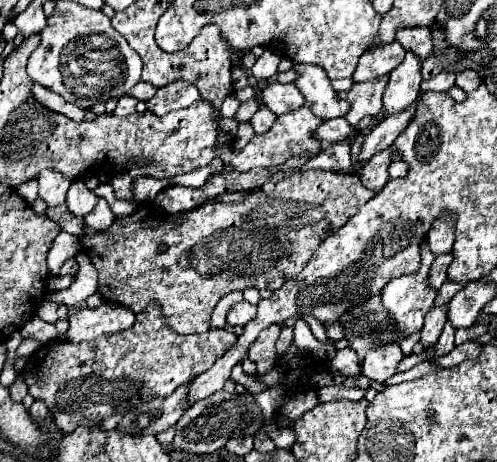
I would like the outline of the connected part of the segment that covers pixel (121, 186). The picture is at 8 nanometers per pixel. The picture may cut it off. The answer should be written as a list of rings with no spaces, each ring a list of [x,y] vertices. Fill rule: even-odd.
[[[123,173],[123,175],[113,175],[111,183],[113,183],[115,195],[117,195],[119,199],[131,199],[131,183],[133,183],[131,175],[127,175],[127,173]]]

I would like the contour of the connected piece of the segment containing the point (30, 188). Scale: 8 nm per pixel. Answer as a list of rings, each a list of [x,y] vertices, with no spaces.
[[[29,181],[29,183],[23,183],[19,189],[17,189],[19,197],[23,201],[27,201],[29,205],[33,205],[33,201],[37,199],[37,181]]]

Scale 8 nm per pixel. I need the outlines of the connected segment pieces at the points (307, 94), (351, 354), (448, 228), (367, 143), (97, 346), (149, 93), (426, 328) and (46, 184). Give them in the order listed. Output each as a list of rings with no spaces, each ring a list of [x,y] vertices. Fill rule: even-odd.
[[[295,63],[293,71],[297,73],[297,79],[293,81],[295,87],[305,97],[305,105],[317,117],[333,119],[333,117],[343,117],[347,113],[349,103],[337,99],[337,93],[331,87],[331,81],[329,81],[325,69],[317,67],[317,65]]]
[[[345,347],[345,349],[337,349],[335,357],[331,359],[331,369],[343,373],[343,375],[359,375],[361,367],[359,367],[359,357],[353,349]]]
[[[441,213],[441,217],[437,217],[435,229],[431,229],[427,233],[427,245],[433,255],[443,255],[443,253],[451,251],[453,241],[455,241],[453,219],[449,217],[449,213]]]
[[[411,105],[411,109],[409,109],[409,113],[401,113],[401,117],[387,117],[385,121],[377,123],[377,125],[371,129],[371,133],[365,137],[363,145],[361,145],[359,165],[361,165],[361,167],[367,165],[369,159],[371,159],[375,153],[379,153],[379,151],[391,147],[393,141],[395,141],[395,137],[397,137],[397,133],[401,133],[401,129],[405,129],[405,125],[409,123],[409,117],[413,117],[413,105]]]
[[[149,307],[145,313],[137,315],[133,329],[127,329],[125,333],[117,333],[117,335],[113,333],[109,337],[97,337],[93,341],[81,341],[81,343],[71,343],[61,339],[45,343],[41,349],[37,349],[31,355],[41,359],[31,359],[23,367],[21,377],[29,387],[29,395],[33,399],[41,399],[49,407],[59,431],[71,433],[79,425],[101,427],[105,431],[111,431],[131,407],[147,403],[153,397],[169,397],[173,389],[205,373],[235,343],[237,343],[237,335],[227,329],[209,329],[207,333],[195,333],[195,335],[173,333],[163,325],[161,313]]]
[[[141,81],[141,83],[137,83],[137,85],[135,85],[135,89],[133,89],[133,91],[129,91],[129,93],[133,93],[139,101],[149,101],[149,99],[157,93],[157,87],[153,87],[153,85],[149,85],[149,83]]]
[[[435,307],[433,311],[429,311],[425,315],[425,323],[421,329],[421,339],[419,339],[419,345],[423,345],[425,349],[429,349],[433,343],[437,343],[437,337],[441,335],[441,329],[447,321],[445,309],[447,307]]]
[[[47,169],[45,173],[41,173],[37,181],[39,181],[39,199],[43,199],[47,207],[57,207],[65,203],[65,195],[71,185],[67,177],[61,177],[61,173],[53,173],[51,169]]]

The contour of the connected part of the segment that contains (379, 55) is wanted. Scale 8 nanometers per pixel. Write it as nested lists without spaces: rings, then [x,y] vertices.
[[[393,41],[381,49],[371,49],[361,55],[359,65],[353,73],[353,81],[361,83],[361,81],[369,81],[369,79],[387,75],[403,61],[403,57],[405,57],[405,49],[397,41]]]

